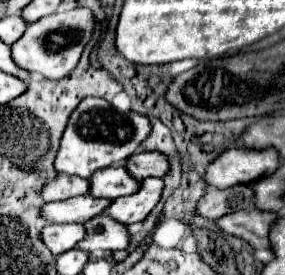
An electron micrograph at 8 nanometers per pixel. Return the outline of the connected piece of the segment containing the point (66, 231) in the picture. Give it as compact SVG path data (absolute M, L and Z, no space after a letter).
M48 224L42 230L42 240L52 250L54 256L76 248L76 244L84 236L86 236L84 224Z

